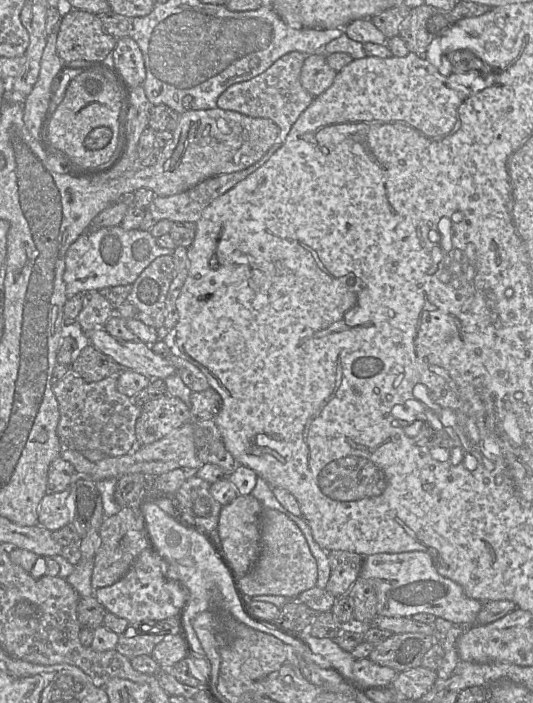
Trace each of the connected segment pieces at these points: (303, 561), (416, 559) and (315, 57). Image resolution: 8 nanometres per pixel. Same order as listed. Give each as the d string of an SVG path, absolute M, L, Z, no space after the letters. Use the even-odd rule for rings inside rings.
M262 508L259 520L260 553L253 568L237 578L237 589L244 601L260 595L278 595L296 598L316 586L318 569L306 539L297 525L283 513Z
M423 551L377 553L363 556L359 576L372 582L377 595L377 613L387 617L411 617L430 613L456 626L470 627L483 605L468 597L456 582L440 575L431 556Z
M318 53L309 55L305 59L300 73L300 82L302 87L316 98L333 84L336 75L337 72L328 65L326 55Z

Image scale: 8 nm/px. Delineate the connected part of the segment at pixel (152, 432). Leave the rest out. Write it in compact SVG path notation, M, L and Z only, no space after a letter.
M168 393L146 402L136 421L136 446L154 443L191 419L191 410Z

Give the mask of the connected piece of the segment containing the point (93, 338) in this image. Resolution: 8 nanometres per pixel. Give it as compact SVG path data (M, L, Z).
M95 328L85 334L89 342L117 362L122 370L133 370L149 379L162 379L177 373L171 362L152 351L150 345L140 341L125 341L111 336L105 328Z

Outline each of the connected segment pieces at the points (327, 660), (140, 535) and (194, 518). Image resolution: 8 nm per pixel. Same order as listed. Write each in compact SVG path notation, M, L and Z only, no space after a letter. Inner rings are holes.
M306 633L302 639L312 653L312 660L323 668L335 669L349 681L353 677L354 657L350 652L341 649L333 639L317 638Z
M124 507L121 510L112 515L104 517L103 522L99 529L100 545L94 557L94 565L91 576L91 586L94 590L111 586L118 580L120 580L131 568L134 561L139 554L150 547L150 541L148 538L145 522L142 518L142 514L137 507Z
M191 475L173 495L178 510L178 519L188 526L217 531L221 504L210 493L207 481Z

